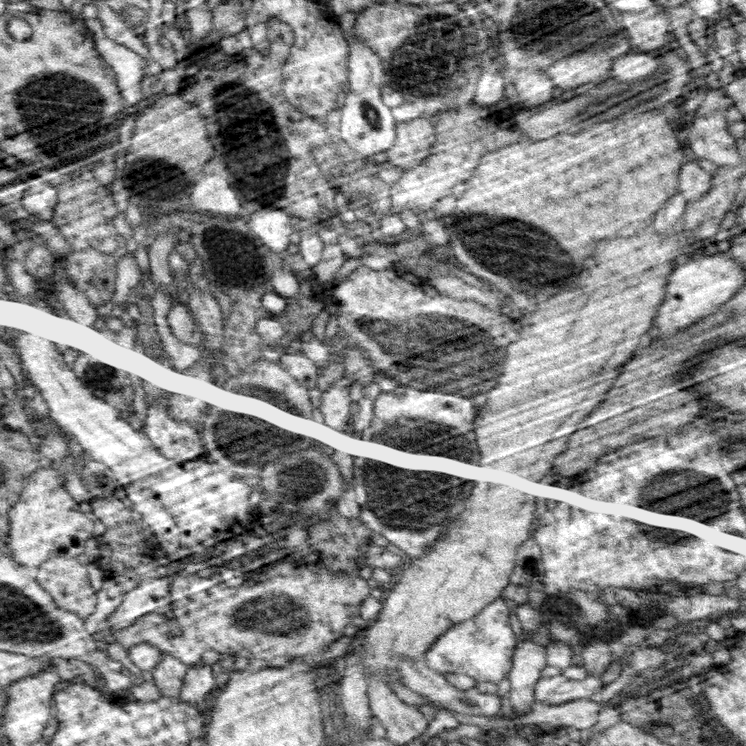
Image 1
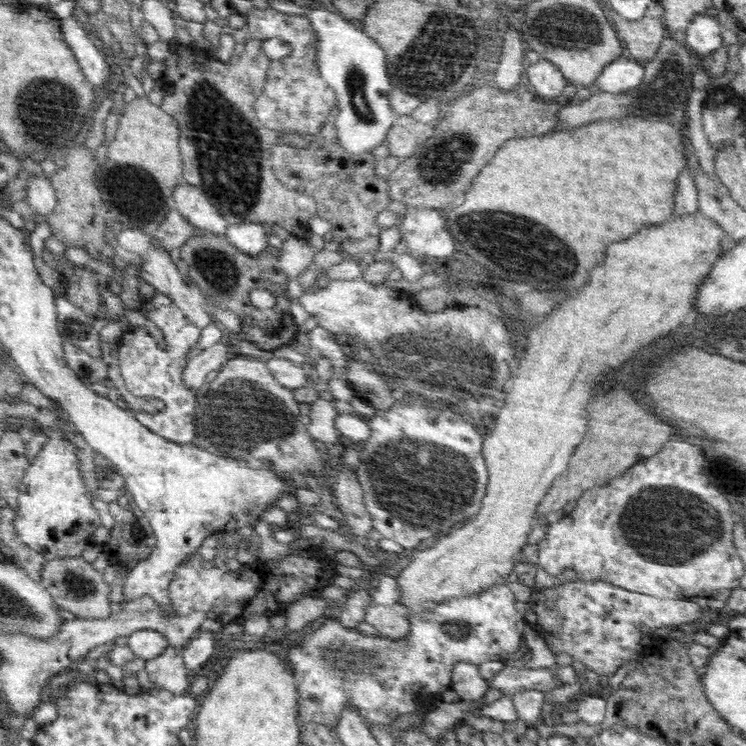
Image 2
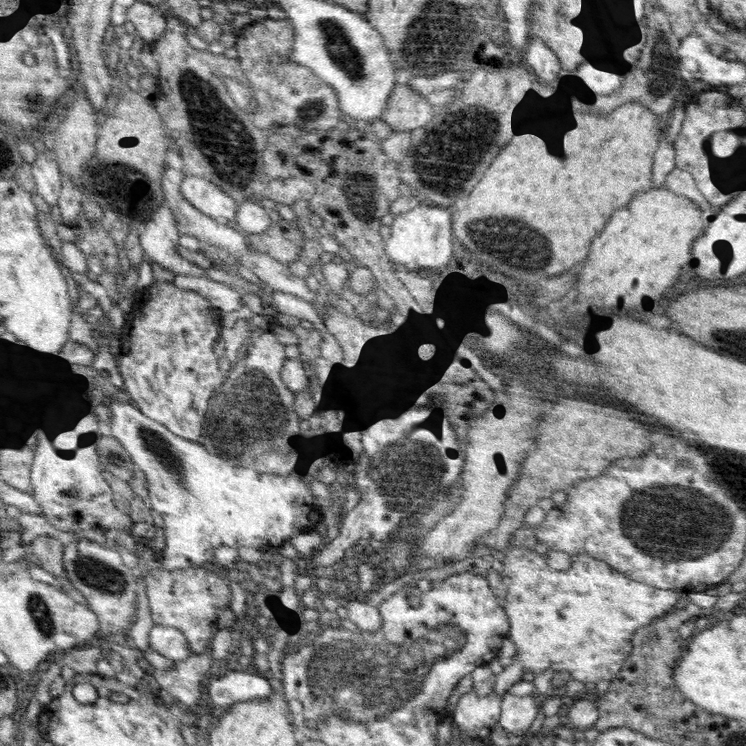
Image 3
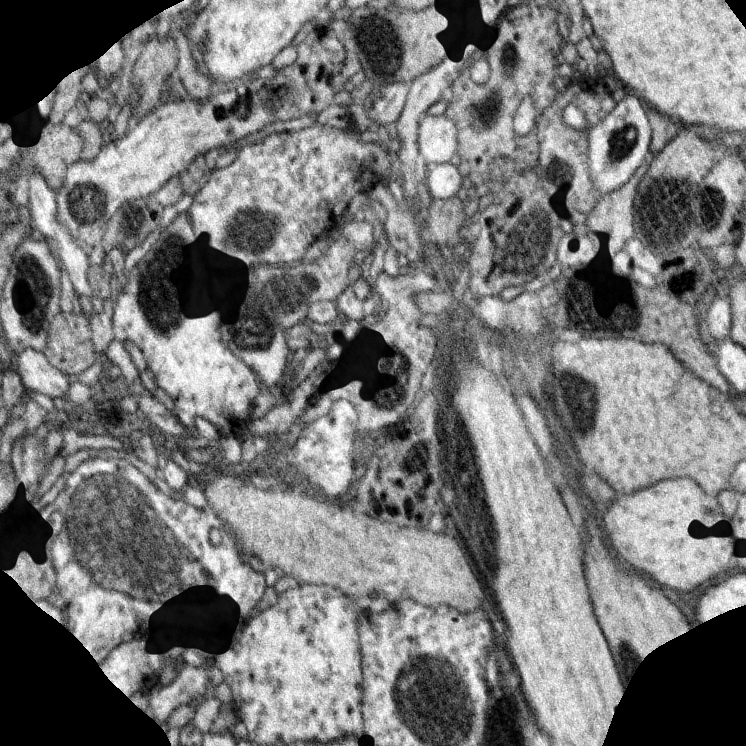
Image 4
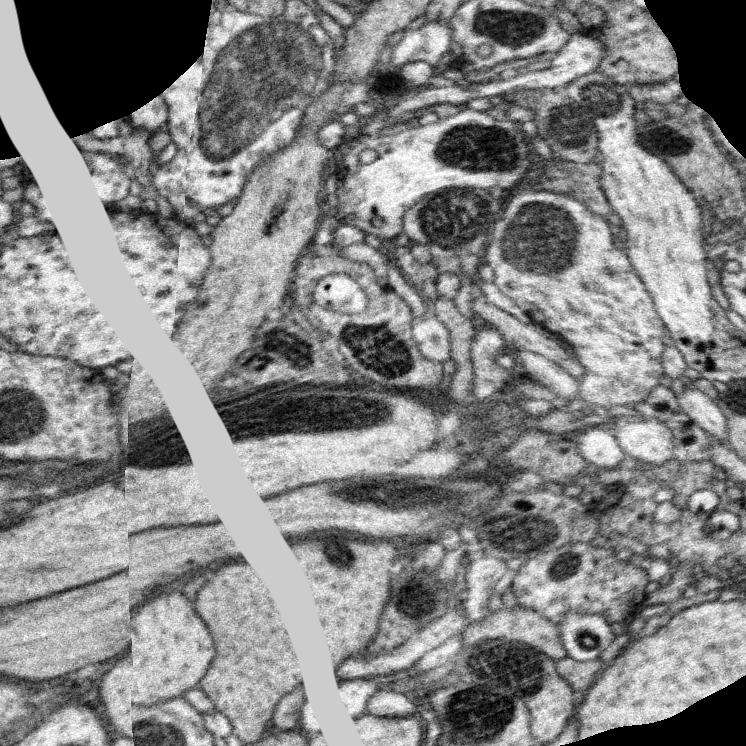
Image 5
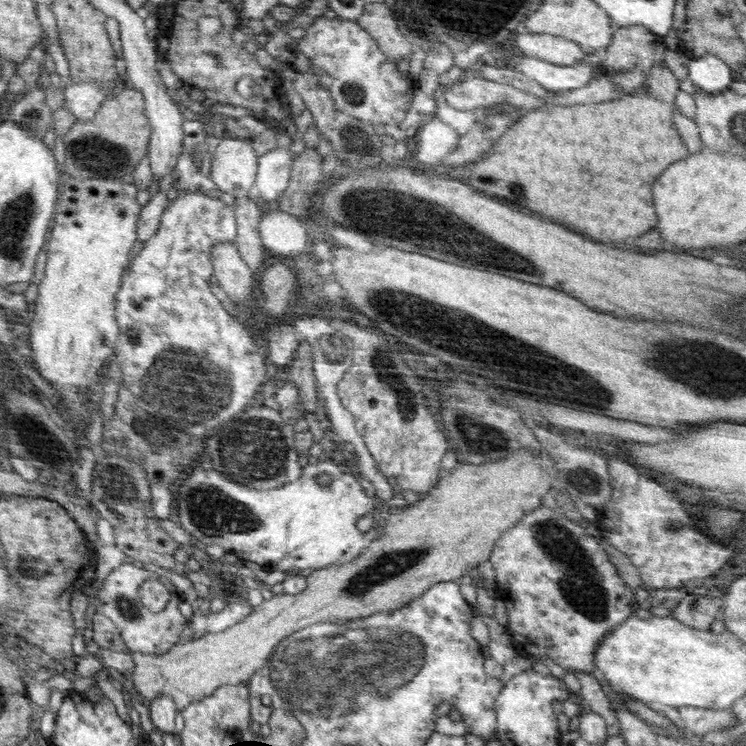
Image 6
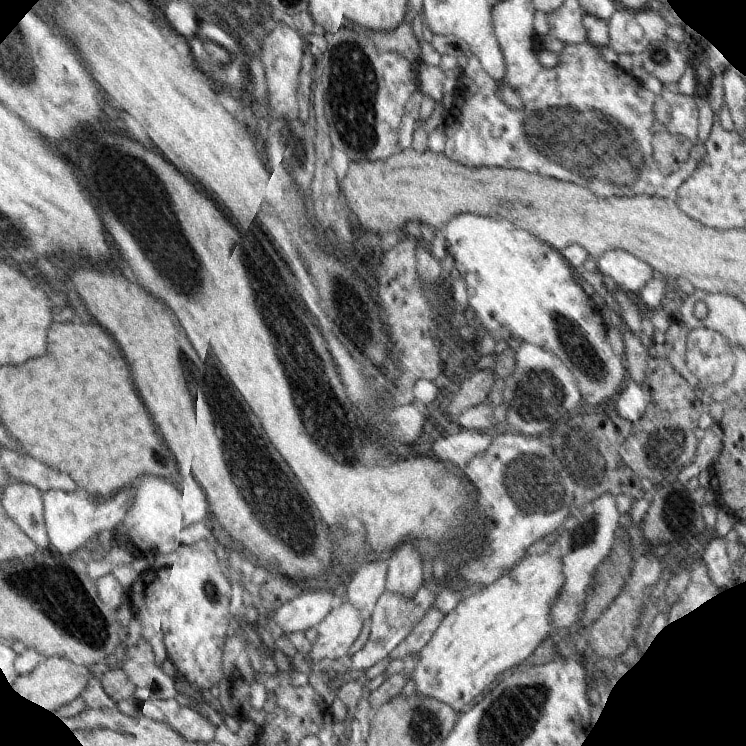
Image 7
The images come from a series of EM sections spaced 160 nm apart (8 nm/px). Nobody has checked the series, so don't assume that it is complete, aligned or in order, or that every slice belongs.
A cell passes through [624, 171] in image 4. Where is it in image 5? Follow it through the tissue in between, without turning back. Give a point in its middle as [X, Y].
[585, 638]

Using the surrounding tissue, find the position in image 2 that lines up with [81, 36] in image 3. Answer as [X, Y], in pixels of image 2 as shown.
[91, 35]

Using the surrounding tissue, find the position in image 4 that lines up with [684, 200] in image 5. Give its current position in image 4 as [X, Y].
[174, 105]

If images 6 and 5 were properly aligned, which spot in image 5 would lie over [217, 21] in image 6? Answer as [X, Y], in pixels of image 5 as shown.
[722, 565]

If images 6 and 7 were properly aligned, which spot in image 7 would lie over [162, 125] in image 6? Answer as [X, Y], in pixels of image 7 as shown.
[371, 703]

